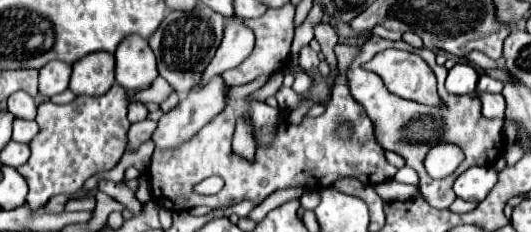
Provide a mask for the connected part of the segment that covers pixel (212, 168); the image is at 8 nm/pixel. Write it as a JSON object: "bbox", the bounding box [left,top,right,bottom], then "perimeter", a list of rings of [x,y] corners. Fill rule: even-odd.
{"bbox":[148,44,396,212],"perimeter":[[[338,44],[334,50],[338,56],[340,76],[334,84],[332,100],[324,114],[310,119],[304,117],[300,124],[290,124],[282,120],[280,130],[276,130],[276,138],[272,138],[268,146],[258,146],[256,162],[236,164],[236,154],[232,152],[230,146],[234,132],[232,110],[224,110],[188,142],[172,150],[160,150],[160,148],[154,150],[152,162],[148,166],[152,200],[160,208],[166,208],[170,212],[182,212],[196,206],[222,208],[222,206],[234,206],[242,200],[250,200],[258,206],[264,198],[268,198],[276,190],[284,190],[284,188],[320,190],[332,186],[336,178],[344,178],[344,176],[360,178],[360,182],[368,182],[370,186],[392,180],[396,168],[386,162],[384,148],[376,142],[373,123],[363,107],[350,96],[346,82],[346,68],[350,66],[350,62],[354,60],[360,48]],[[346,116],[350,116],[352,122],[346,122]],[[340,126],[346,126],[350,130],[348,138],[342,138],[338,134]],[[212,174],[224,180],[224,188],[214,196],[194,194],[192,192],[194,184],[202,182]]]}

